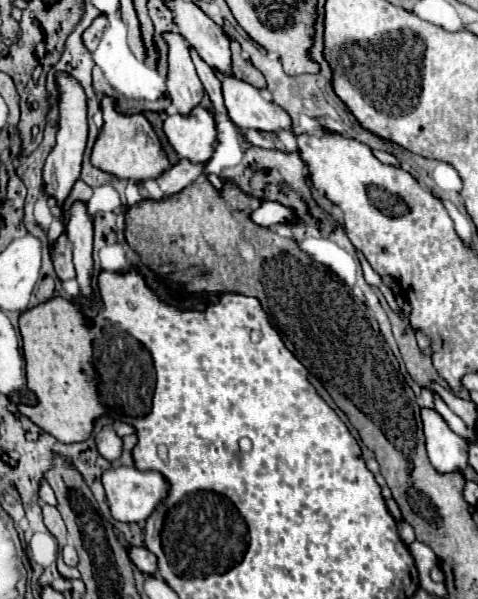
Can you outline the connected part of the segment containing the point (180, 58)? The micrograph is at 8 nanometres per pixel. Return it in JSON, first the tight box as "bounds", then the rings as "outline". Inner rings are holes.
{"bounds":[164,32,204,116],"outline":[[[178,32],[164,34],[164,40],[168,42],[170,54],[168,54],[168,92],[174,108],[178,114],[188,116],[196,106],[200,106],[204,98],[204,86],[194,70],[188,46],[184,44],[184,38]]]}

